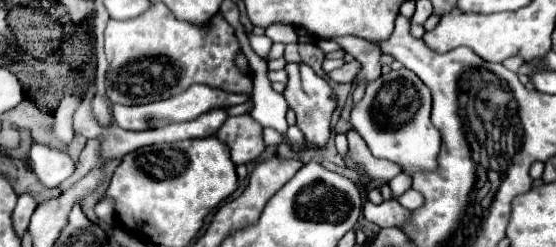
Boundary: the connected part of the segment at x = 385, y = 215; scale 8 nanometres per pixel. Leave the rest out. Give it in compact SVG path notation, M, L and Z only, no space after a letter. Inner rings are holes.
M365 199L361 213L367 221L379 227L399 227L401 221L409 217L409 211L403 209L397 201L383 201L381 205L375 205L369 199Z

